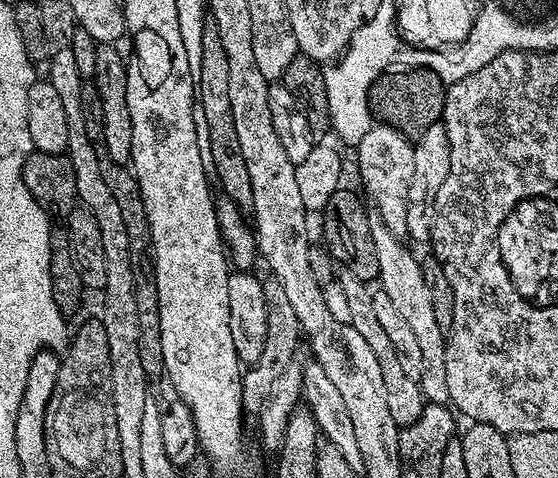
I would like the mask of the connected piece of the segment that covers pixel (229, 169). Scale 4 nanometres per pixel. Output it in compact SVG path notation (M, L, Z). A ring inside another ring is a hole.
M208 18L201 30L201 62L197 66L197 111L205 114L205 126L209 134L209 154L213 154L213 162L209 166L214 179L223 186L226 195L234 200L240 208L247 210L253 202L253 190L249 182L249 170L245 166L245 158L241 155L241 146L237 139L237 130L233 123L233 109L229 103L229 58L221 47L221 34L217 34L217 22Z

